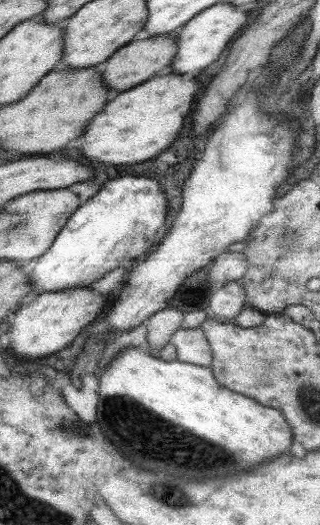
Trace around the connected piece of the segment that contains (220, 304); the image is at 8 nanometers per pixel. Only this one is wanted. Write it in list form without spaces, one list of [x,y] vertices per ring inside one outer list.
[[[233,280],[223,284],[221,289],[213,293],[209,307],[217,317],[228,318],[233,322],[248,307],[247,301],[241,281]]]

